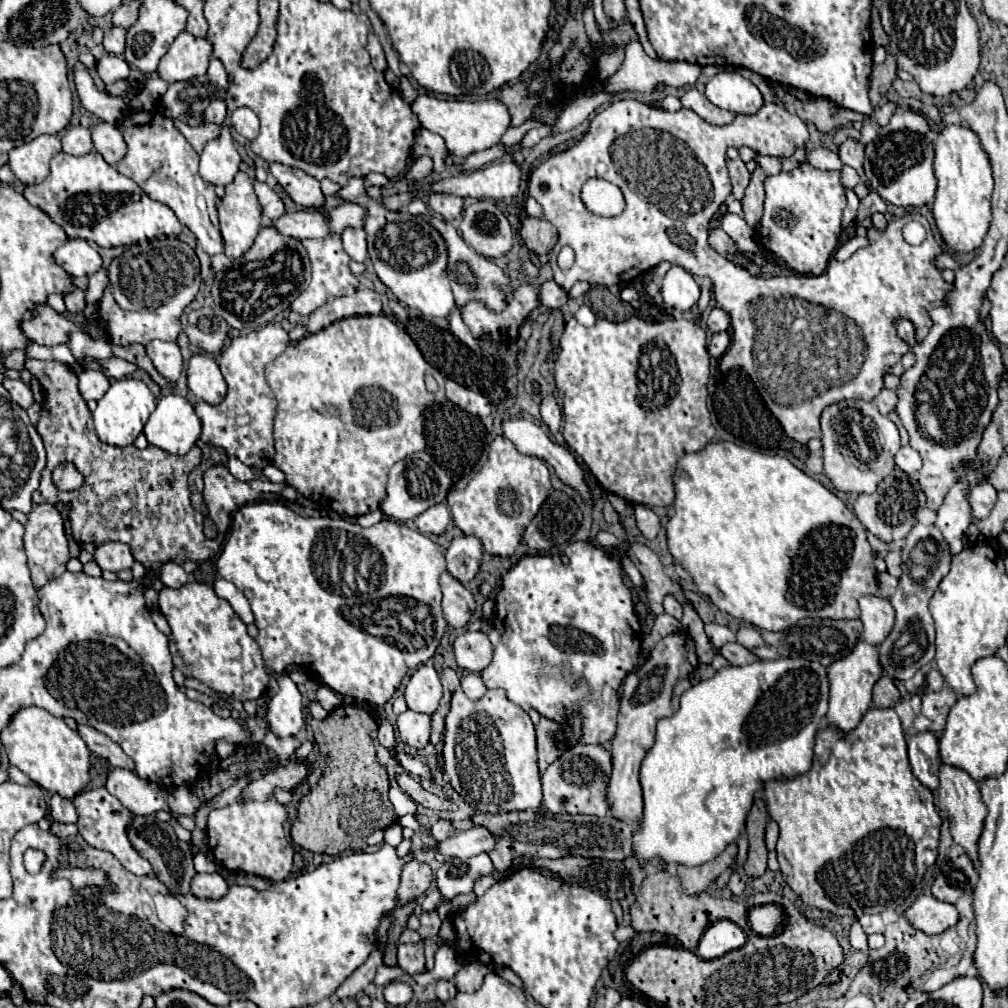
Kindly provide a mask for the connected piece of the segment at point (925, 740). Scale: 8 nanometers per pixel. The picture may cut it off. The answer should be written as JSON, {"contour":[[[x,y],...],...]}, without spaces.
{"contour":[[[918,732],[908,738],[908,756],[914,776],[930,790],[938,788],[938,738],[932,732]]]}

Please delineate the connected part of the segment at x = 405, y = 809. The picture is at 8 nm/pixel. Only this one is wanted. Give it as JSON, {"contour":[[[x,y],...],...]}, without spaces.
{"contour":[[[392,786],[390,788],[390,802],[394,806],[394,816],[400,818],[404,814],[416,814],[416,804],[412,802],[412,798],[402,792],[398,786]]]}

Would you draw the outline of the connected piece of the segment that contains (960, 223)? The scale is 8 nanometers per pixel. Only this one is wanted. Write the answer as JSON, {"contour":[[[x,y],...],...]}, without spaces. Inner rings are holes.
{"contour":[[[956,124],[944,126],[934,140],[934,174],[938,190],[932,214],[944,242],[956,252],[976,250],[982,244],[992,220],[990,196],[994,188],[990,158],[984,152],[978,134]]]}

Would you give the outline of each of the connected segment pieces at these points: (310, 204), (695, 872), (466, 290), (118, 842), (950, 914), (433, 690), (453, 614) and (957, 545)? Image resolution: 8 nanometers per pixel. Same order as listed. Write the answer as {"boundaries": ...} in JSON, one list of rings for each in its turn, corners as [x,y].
{"boundaries":[[[[270,164],[270,172],[278,180],[278,184],[286,190],[286,194],[302,208],[314,208],[322,214],[326,214],[324,204],[326,196],[320,190],[320,182],[298,168],[288,168],[284,164]]],[[[732,842],[732,844],[728,844],[724,848],[722,854],[718,854],[714,860],[710,860],[706,864],[700,864],[700,866],[694,866],[694,868],[678,864],[676,872],[678,872],[680,880],[682,880],[684,890],[688,894],[704,892],[734,862],[736,854],[738,854],[738,846],[736,846],[736,842]]],[[[434,214],[422,216],[422,218],[440,232],[440,236],[444,238],[444,242],[448,246],[448,278],[450,278],[450,284],[452,284],[452,292],[454,292],[456,304],[464,306],[470,300],[482,300],[492,310],[498,310],[498,312],[504,310],[506,290],[510,286],[510,278],[494,262],[490,262],[488,258],[476,254],[474,248],[466,246],[452,224],[448,224],[446,220],[442,220],[442,218],[434,216]]],[[[96,788],[96,790],[88,790],[88,792],[78,794],[74,798],[74,806],[78,812],[78,832],[92,848],[112,852],[136,876],[146,876],[152,872],[150,864],[130,844],[128,826],[132,820],[132,812],[126,806],[122,806],[122,802],[118,798],[114,798],[106,788]]],[[[920,896],[908,906],[906,918],[924,934],[940,934],[958,922],[958,912],[952,904],[940,902],[934,896]]],[[[422,664],[406,684],[404,698],[410,710],[432,714],[438,708],[438,700],[442,696],[442,684],[438,672],[432,664]]],[[[448,572],[440,576],[440,586],[444,592],[442,600],[442,610],[444,618],[450,626],[462,628],[470,622],[474,610],[476,610],[476,600],[468,588],[464,588],[456,578],[452,578]]],[[[970,472],[964,482],[958,482],[950,488],[950,492],[944,498],[944,504],[938,510],[936,526],[942,532],[950,554],[958,554],[964,548],[962,536],[972,520],[970,508],[968,508],[968,488],[972,488],[978,482],[978,472]]]]}

